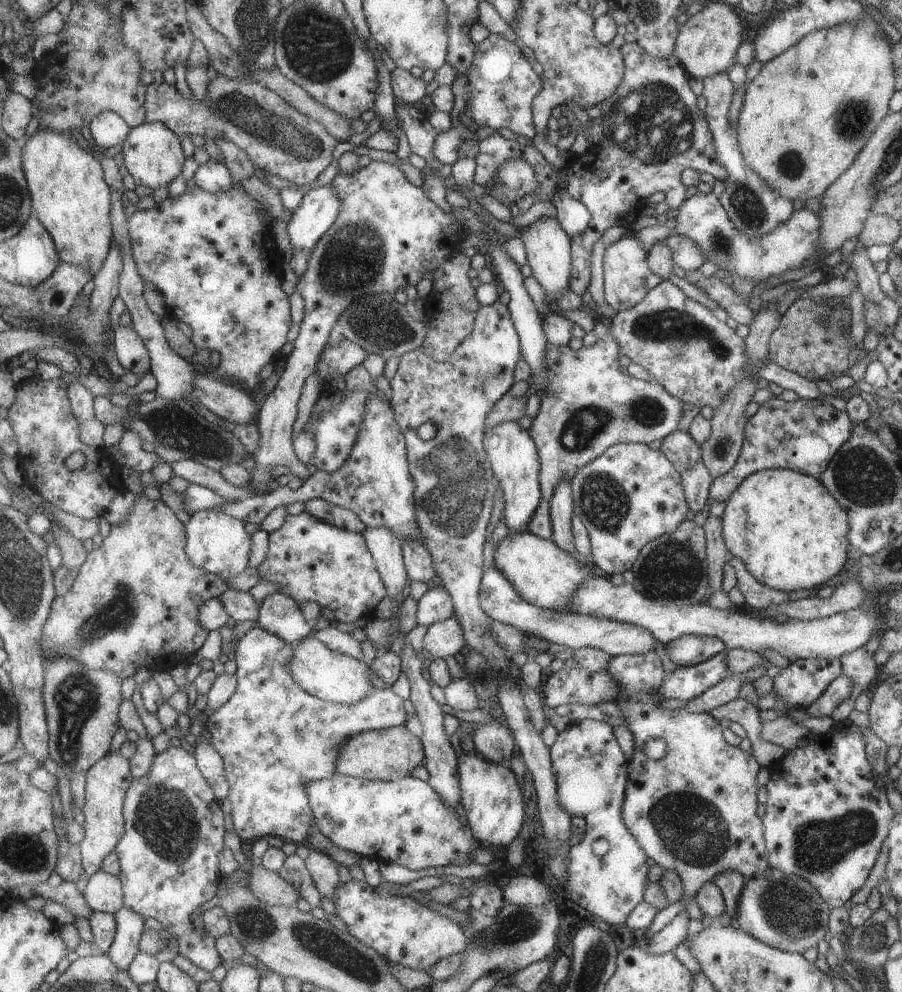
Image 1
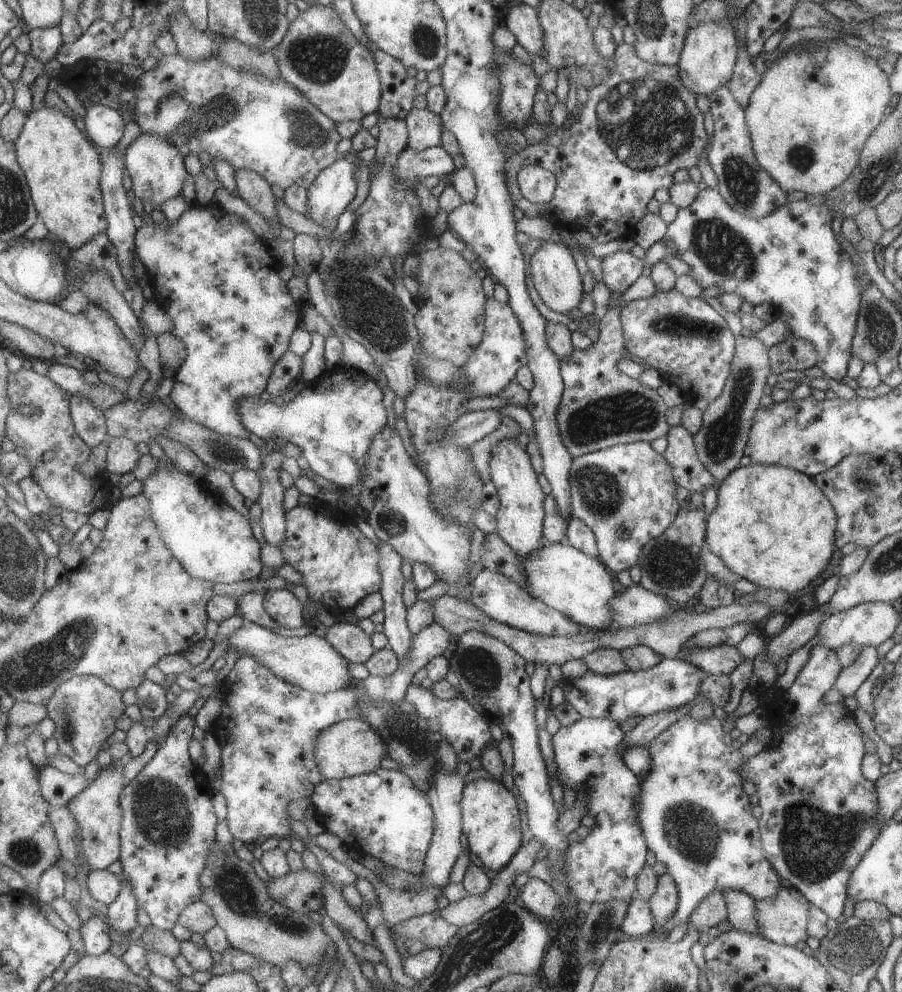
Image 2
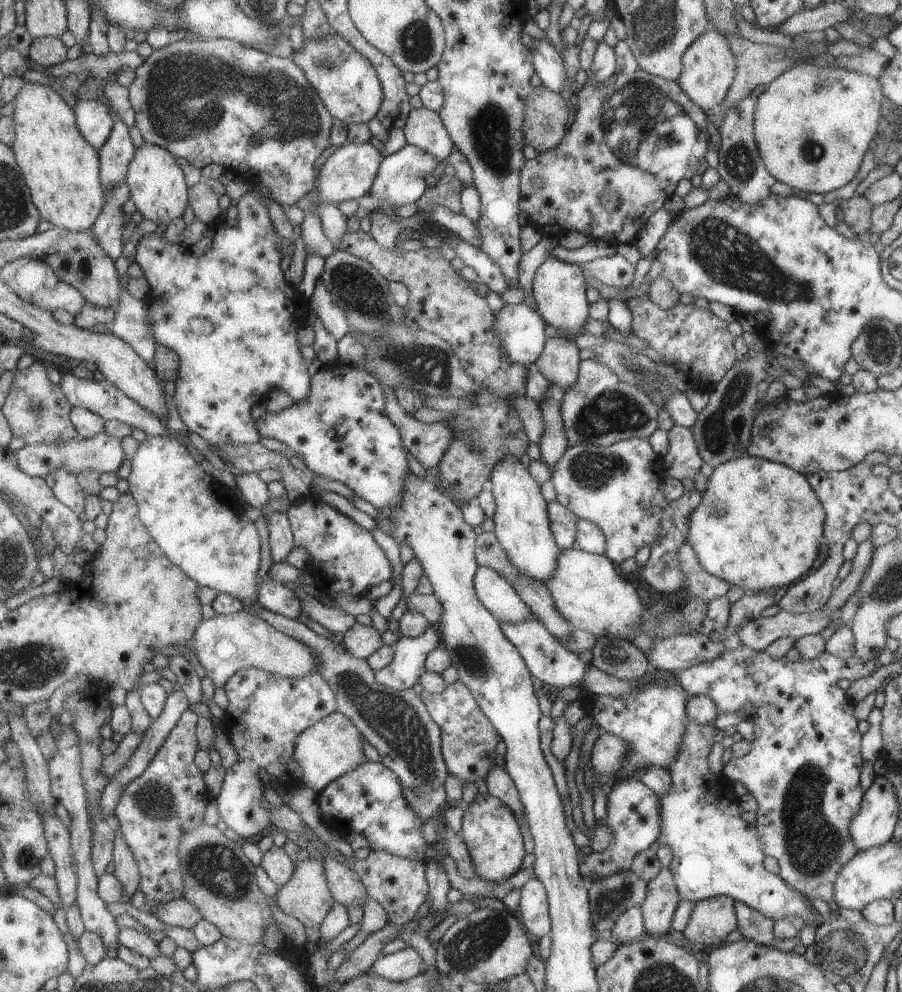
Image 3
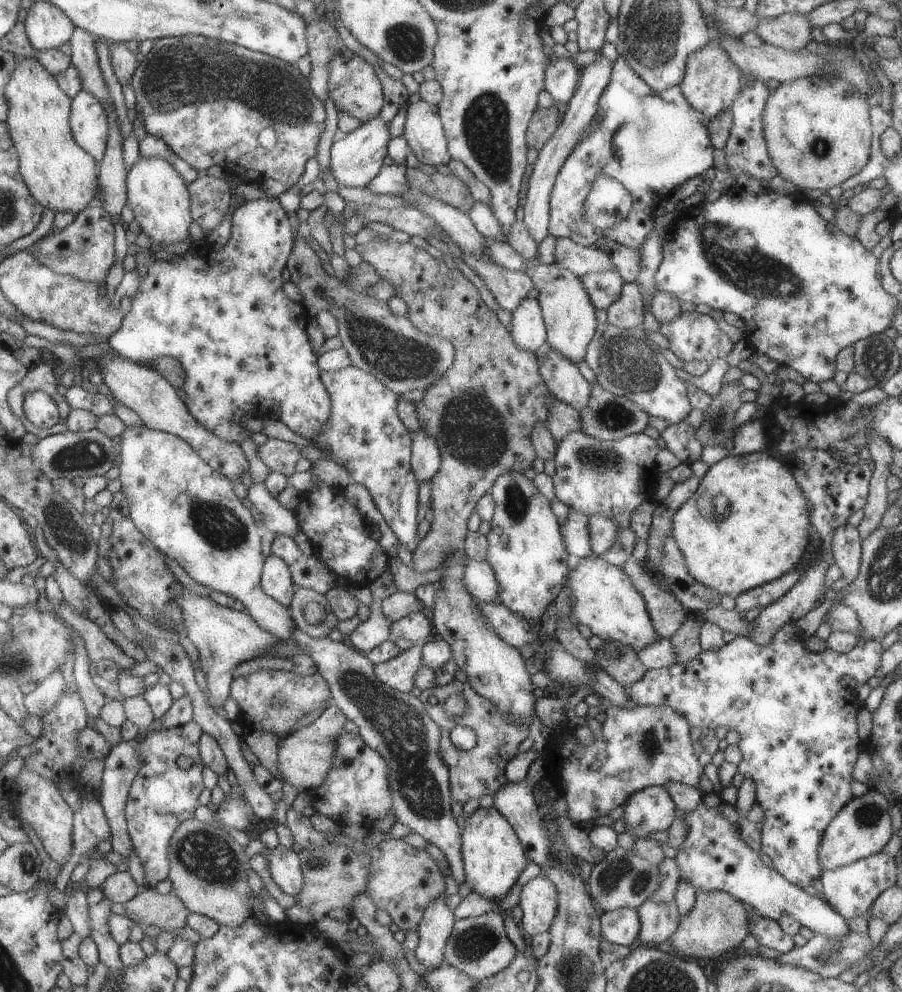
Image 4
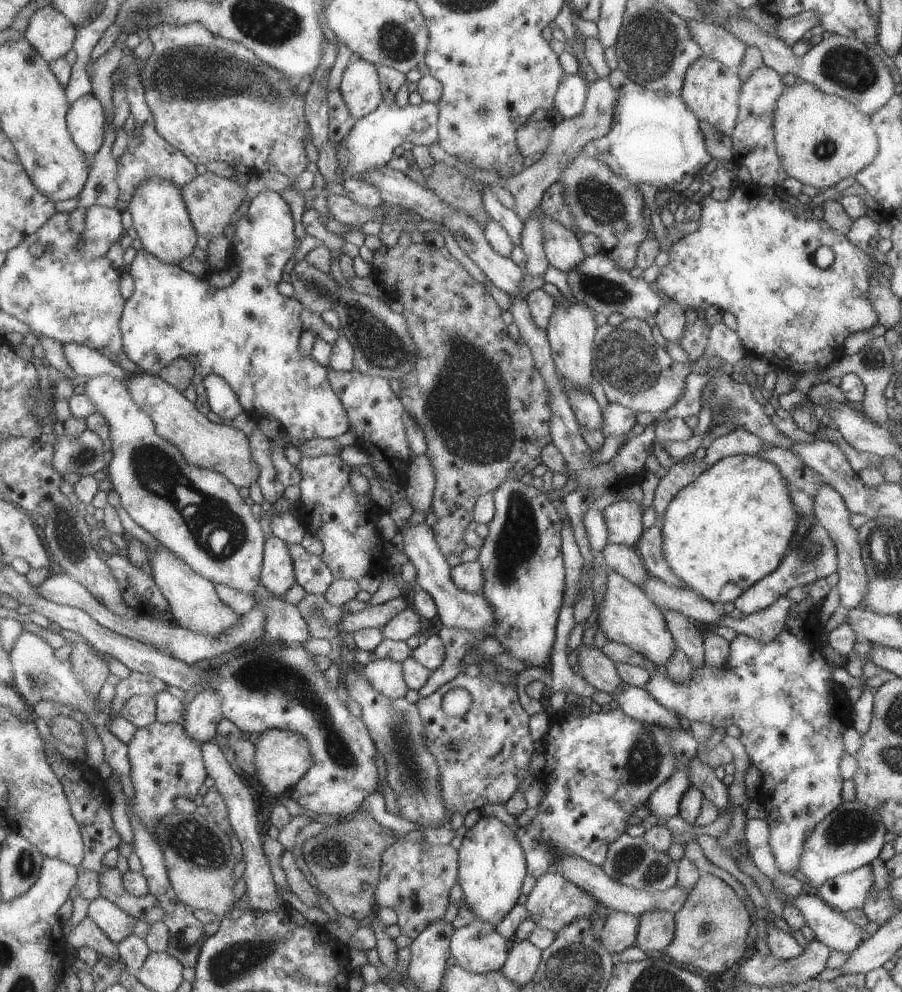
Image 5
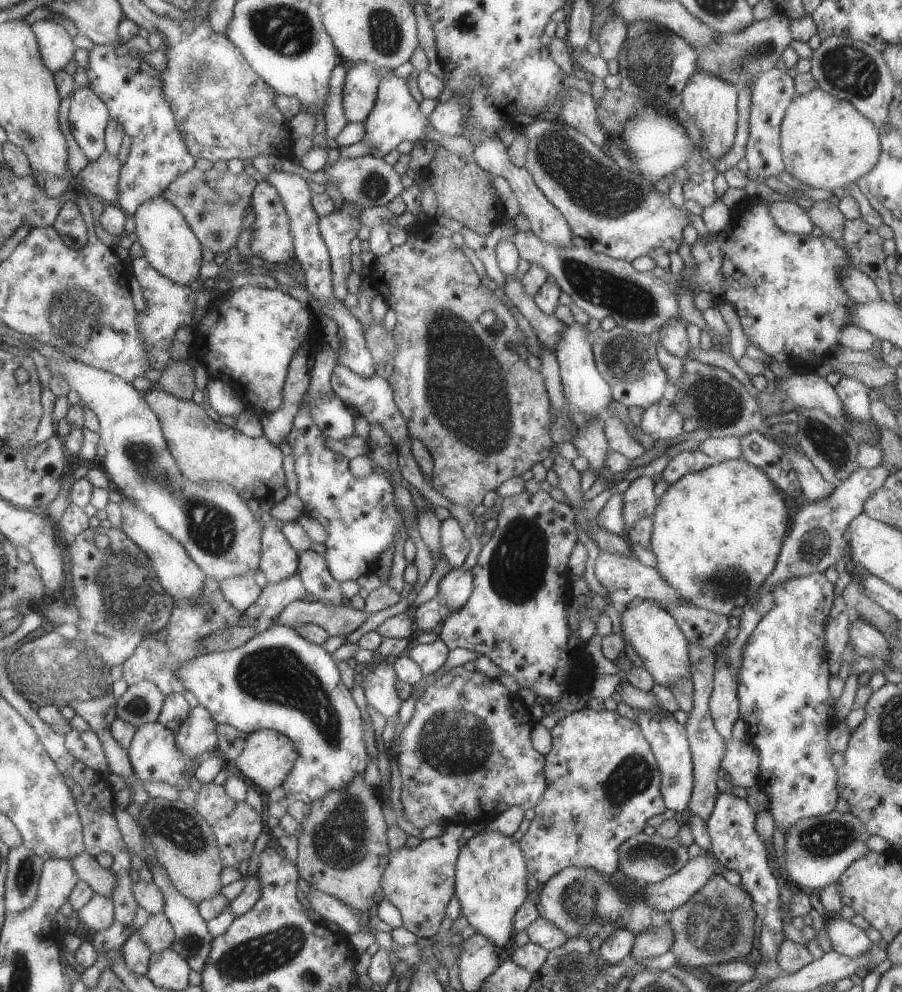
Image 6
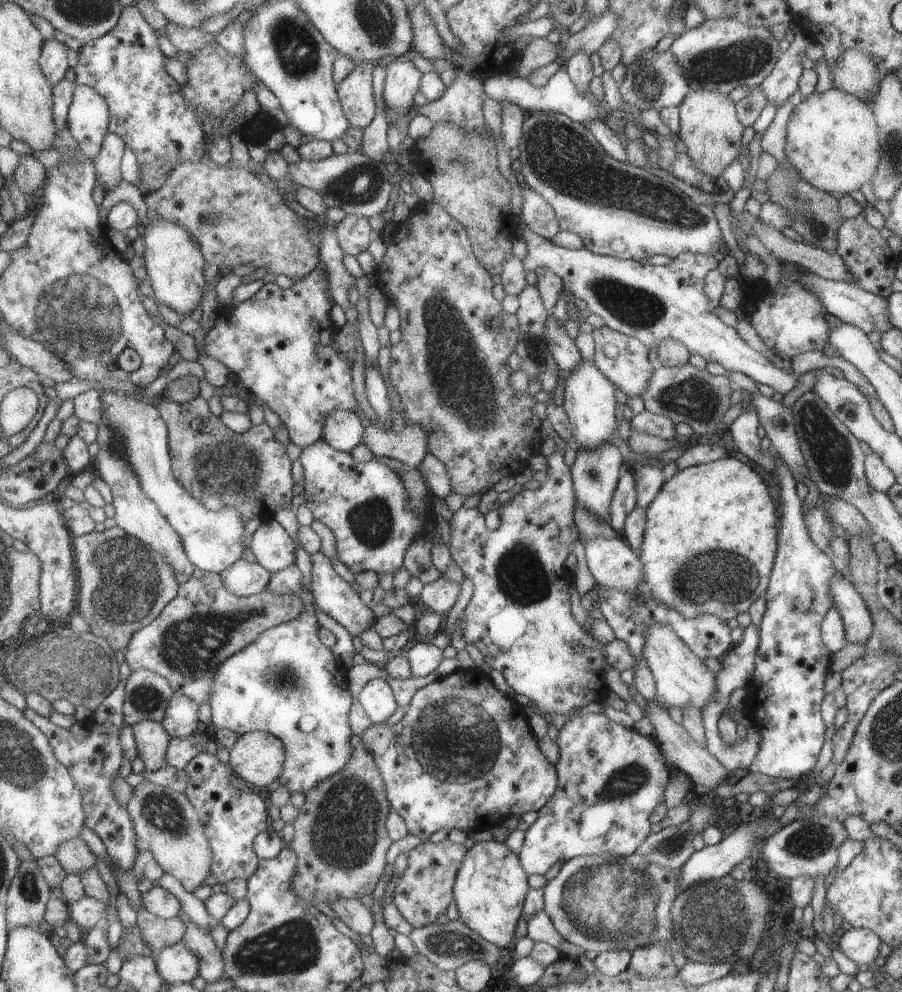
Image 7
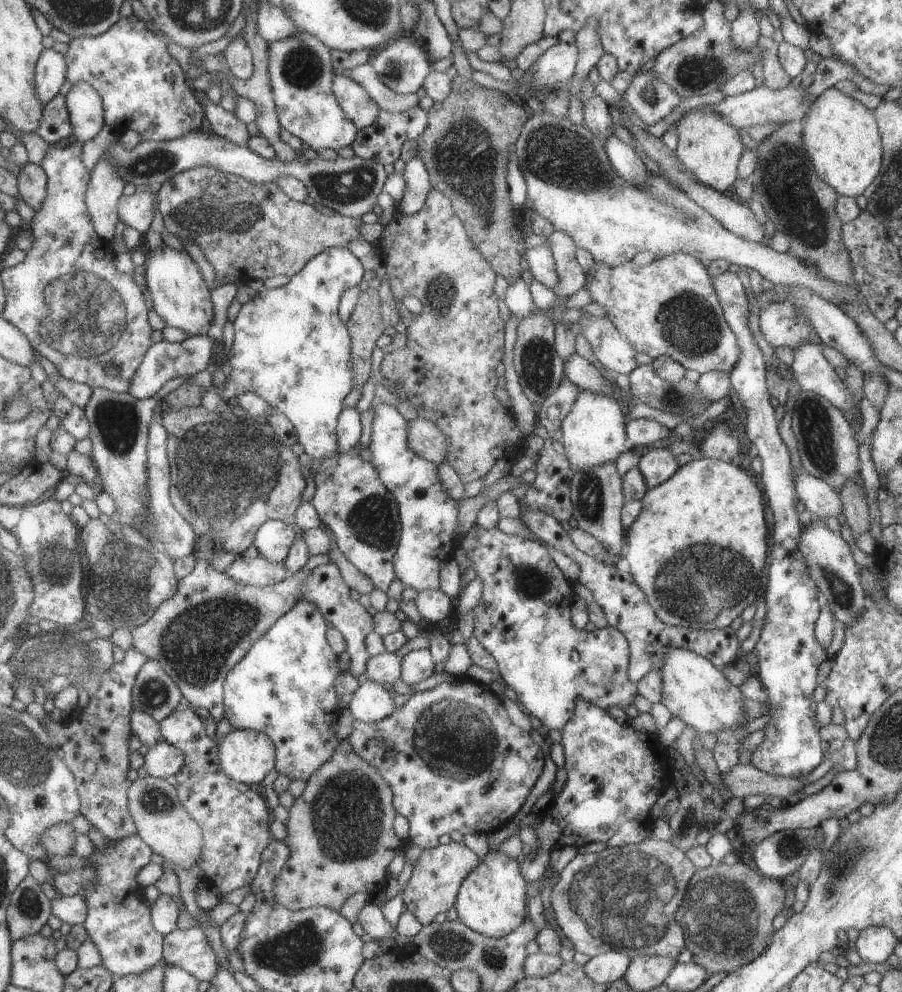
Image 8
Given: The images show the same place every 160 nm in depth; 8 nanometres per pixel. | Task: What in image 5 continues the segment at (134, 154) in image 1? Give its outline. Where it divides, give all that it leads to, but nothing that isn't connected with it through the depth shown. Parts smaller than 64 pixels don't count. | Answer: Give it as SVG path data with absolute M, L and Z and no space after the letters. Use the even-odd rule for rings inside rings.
M153 177L141 183L131 199L128 211L133 216L133 226L143 248L152 252L157 258L178 265L195 250L197 229L184 197L184 190L173 181Z

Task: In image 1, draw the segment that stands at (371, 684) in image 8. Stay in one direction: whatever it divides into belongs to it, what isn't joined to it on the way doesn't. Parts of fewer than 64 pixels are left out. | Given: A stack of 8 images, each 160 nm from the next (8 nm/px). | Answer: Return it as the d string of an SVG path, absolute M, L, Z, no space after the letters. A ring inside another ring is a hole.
M453 616L434 622L427 627L422 637L422 656L431 654L433 659L444 659L454 655L465 646L462 628ZM254 625L238 641L233 641L232 657L236 662L236 689L225 704L216 709L203 709L204 728L211 734L211 746L222 758L224 777L228 782L231 803L231 824L240 840L255 841L260 838L279 836L284 842L295 845L307 840L312 810L310 809L304 784L307 781L329 778L336 772L336 758L340 748L350 736L363 731L376 731L404 724L406 714L403 699L391 689L375 689L357 703L344 705L324 701L310 695L294 682L288 664L292 659L293 646L278 636L265 632Z

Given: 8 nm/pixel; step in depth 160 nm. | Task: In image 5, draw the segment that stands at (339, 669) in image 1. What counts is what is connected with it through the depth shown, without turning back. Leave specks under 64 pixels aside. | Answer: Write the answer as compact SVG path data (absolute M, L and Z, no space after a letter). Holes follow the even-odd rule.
M159 544L157 550L152 552L152 575L168 598L171 614L177 624L194 633L214 637L221 635L240 620L240 615L233 612L233 609L216 595L215 585L210 580L199 576L189 564L179 559L165 545ZM211 687L199 691L188 706L184 724L199 744L211 741L216 733L217 723L222 719L220 706L220 698Z

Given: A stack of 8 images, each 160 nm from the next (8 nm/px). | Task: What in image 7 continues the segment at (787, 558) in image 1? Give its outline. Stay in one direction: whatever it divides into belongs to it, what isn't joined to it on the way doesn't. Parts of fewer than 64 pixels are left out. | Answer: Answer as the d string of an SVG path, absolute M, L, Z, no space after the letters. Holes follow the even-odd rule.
M729 455L710 463L695 465L677 471L667 482L661 485L661 490L657 492L651 504L645 510L646 523L640 550L637 551L637 554L642 562L644 582L649 587L652 595L666 607L677 610L685 618L693 618L695 615L711 613L726 621L737 616L740 612L745 612L754 600L764 596L775 551L777 550L779 511L775 508L773 502L765 482L759 477L759 474L755 473L755 470L747 466L747 464Z

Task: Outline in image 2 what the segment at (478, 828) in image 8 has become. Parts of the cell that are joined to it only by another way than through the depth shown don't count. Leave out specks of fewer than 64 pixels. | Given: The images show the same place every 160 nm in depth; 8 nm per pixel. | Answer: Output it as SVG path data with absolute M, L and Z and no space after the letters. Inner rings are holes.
M410 684L404 694L404 699L414 706L421 718L436 718L438 739L446 740L452 746L457 760L469 763L470 760L479 757L481 749L492 740L488 719L480 715L461 695L444 701L438 699L431 690Z

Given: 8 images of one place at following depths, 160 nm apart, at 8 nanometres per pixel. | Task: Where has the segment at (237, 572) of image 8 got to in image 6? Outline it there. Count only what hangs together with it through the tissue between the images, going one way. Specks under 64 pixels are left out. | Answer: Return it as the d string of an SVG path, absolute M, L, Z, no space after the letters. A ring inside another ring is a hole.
M225 577L218 582L220 593L242 613L258 596L260 589L252 577Z

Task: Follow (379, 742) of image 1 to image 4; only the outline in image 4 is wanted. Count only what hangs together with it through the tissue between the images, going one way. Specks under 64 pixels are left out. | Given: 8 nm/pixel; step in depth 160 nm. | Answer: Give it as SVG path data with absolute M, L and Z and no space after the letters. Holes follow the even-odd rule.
M333 704L325 707L310 724L295 730L277 742L278 769L281 782L288 782L297 790L315 790L324 780L331 768L336 740L343 729L345 715Z

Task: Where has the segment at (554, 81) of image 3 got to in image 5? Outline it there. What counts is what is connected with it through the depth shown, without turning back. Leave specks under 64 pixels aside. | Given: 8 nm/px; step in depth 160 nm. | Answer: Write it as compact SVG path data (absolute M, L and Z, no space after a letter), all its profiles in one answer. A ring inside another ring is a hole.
M564 73L557 85L553 102L563 119L581 112L587 91L588 83L583 75Z

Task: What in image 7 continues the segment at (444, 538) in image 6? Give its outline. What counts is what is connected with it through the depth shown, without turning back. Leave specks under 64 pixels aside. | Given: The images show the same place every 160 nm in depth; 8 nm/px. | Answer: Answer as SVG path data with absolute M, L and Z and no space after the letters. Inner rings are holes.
M555 446L554 452L546 459L548 467L546 469L547 479L541 483L537 490L523 489L518 494L514 495L508 502L500 505L498 508L498 516L500 523L497 529L489 531L483 524L483 515L478 511L478 508L466 509L459 507L455 511L450 520L450 535L447 542L451 558L457 563L461 572L465 577L469 578L473 584L473 591L470 600L466 604L462 615L459 619L459 628L462 628L462 634L466 644L472 644L479 650L484 657L484 662L490 668L495 668L501 672L506 683L518 694L527 696L530 700L529 705L532 706L539 714L545 712L549 714L567 714L577 708L585 706L589 702L603 702L606 698L609 689L605 683L603 667L605 664L610 664L613 668L633 669L637 665L635 657L631 654L629 647L621 639L613 639L607 644L600 645L594 638L589 638L583 630L577 625L569 611L569 597L567 590L572 585L572 578L567 573L567 568L564 565L564 560L567 555L571 554L573 542L581 537L578 528L574 523L574 492L572 487L572 478L570 470L563 463L563 456L559 454Z

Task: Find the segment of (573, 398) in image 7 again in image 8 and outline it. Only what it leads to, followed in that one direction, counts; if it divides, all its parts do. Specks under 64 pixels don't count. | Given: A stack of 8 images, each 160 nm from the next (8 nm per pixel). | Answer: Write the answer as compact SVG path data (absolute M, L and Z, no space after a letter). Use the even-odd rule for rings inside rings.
M579 389L572 407L560 422L561 443L573 471L614 462L621 451L631 448L626 438L623 416L619 403L610 395Z

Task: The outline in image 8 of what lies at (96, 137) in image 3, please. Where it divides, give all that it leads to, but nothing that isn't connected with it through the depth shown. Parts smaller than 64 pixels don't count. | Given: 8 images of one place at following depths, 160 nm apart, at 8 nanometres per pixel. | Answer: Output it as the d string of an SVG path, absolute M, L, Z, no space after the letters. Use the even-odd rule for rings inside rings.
M74 82L65 94L69 122L73 126L76 141L86 145L105 128L106 109L105 98L94 83Z

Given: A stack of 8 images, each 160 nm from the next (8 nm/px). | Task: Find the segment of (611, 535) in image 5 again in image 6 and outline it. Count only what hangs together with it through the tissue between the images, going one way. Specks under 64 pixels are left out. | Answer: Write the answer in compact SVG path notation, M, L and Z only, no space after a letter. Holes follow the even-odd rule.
M638 477L632 480L625 492L622 493L622 517L624 534L645 517L651 517L658 500L653 495L653 481L649 477Z

